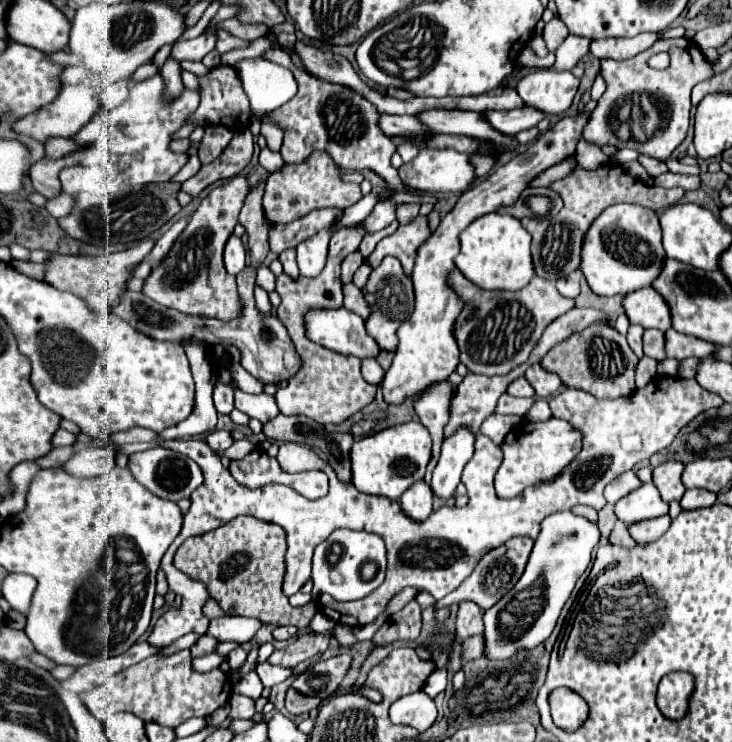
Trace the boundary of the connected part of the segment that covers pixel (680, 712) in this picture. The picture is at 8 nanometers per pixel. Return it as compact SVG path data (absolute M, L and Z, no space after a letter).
M673 671L665 675L657 691L657 707L667 719L683 719L689 709L689 697L695 689L695 679L691 673Z

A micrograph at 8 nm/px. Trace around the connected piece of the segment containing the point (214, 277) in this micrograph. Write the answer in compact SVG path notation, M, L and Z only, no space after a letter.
M233 177L223 187L213 189L201 201L199 209L193 213L183 233L175 239L165 259L159 265L151 267L151 273L143 283L143 295L187 315L221 321L237 319L243 305L239 299L235 277L231 277L223 267L223 249L237 225L237 215L243 207L247 193L249 183L245 177Z

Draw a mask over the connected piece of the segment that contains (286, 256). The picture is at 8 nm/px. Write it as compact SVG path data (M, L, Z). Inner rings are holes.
M287 249L279 255L279 261L283 263L283 271L289 275L289 277L299 277L299 267L297 267L297 261L295 261L295 249Z

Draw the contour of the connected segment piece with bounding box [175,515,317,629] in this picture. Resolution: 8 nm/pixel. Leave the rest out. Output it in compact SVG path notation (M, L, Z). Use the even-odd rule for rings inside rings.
M241 515L211 533L187 539L175 555L175 567L197 581L203 581L211 589L211 597L217 599L223 611L231 615L255 617L263 623L295 625L297 629L307 629L309 621L317 613L317 607L293 607L289 605L287 597L283 597L281 581L285 569L285 549L287 543L279 525Z

